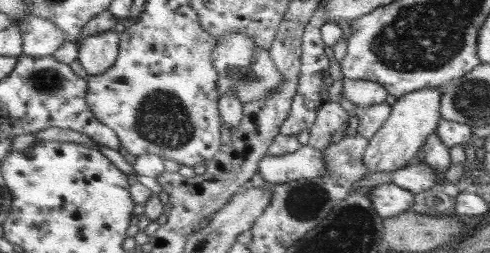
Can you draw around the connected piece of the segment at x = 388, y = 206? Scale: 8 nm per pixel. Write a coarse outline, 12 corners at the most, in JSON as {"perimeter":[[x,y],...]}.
{"perimeter":[[385,181],[370,189],[370,201],[387,219],[406,212],[413,193]]}

